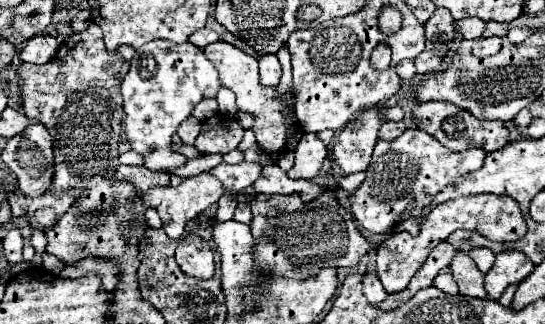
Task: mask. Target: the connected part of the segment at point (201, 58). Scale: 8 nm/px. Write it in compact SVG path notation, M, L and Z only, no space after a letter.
M161 38L141 46L129 64L129 72L121 82L121 96L125 110L125 132L131 148L145 158L145 168L149 170L185 166L187 158L171 148L171 138L179 124L191 116L199 100L217 94L221 82L215 66L205 58L203 50L191 42L175 44Z

